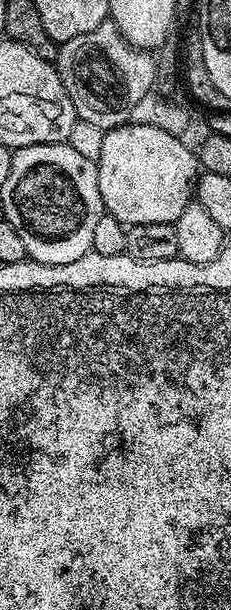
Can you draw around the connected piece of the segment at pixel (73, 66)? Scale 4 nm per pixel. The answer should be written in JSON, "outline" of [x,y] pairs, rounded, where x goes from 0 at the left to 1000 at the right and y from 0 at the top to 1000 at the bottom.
{"outline":[[[481,33],[437,38],[407,51],[333,57],[255,75],[255,93],[234,108],[325,177],[325,190],[368,202],[403,202],[433,215],[554,203],[576,175],[636,152],[671,133],[671,100],[632,80],[563,74]]]}

